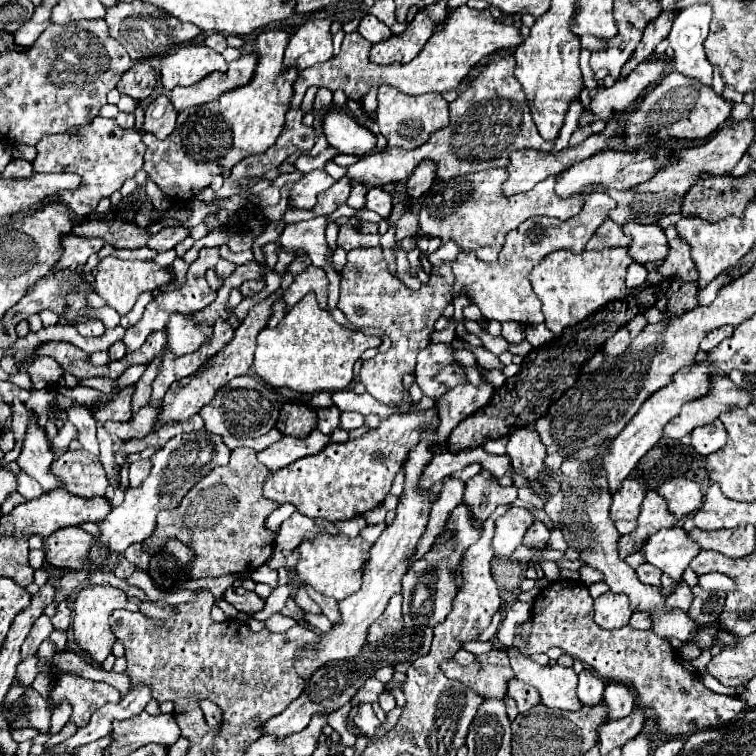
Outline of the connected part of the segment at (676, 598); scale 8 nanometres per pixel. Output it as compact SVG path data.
M680 582L680 584L674 588L674 592L668 596L668 600L666 600L666 606L668 606L668 608L672 608L672 610L682 610L682 612L688 612L690 604L692 604L692 592L690 592L690 588L688 588L684 582Z

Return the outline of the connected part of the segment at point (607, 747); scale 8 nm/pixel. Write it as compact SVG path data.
M634 710L628 716L620 718L620 720L610 720L608 724L600 726L598 734L598 746L602 754L608 754L612 748L616 746L624 746L628 740L632 740L634 736L638 736L642 732L646 724L646 716L642 710Z

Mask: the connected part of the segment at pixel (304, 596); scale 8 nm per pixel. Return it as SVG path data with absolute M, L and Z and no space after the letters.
M302 586L298 592L296 592L296 596L294 596L294 600L296 600L296 604L304 610L304 612L310 612L310 614L320 614L320 606L308 596L308 592L306 592L306 588Z

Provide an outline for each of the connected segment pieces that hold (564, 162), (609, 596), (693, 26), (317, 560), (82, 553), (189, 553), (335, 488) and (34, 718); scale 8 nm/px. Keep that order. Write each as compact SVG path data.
M614 114L614 118L606 124L606 130L602 134L592 134L586 142L582 142L578 148L566 148L558 154L550 154L550 152L538 152L538 150L516 150L516 152L510 152L510 164L506 166L508 170L508 178L504 180L502 184L502 194L504 196L514 196L518 192L528 192L530 188L534 188L534 184L546 180L548 176L556 176L564 170L568 170L572 164L576 162L582 162L584 158L590 158L594 156L598 150L604 150L604 146L612 140L612 136L618 132L618 118Z
M606 592L600 598L594 600L594 620L600 628L614 630L628 624L630 616L634 614L634 608L630 606L630 600L624 594Z
M694 4L682 10L668 34L670 48L674 50L674 70L680 74L712 86L712 64L704 56L704 40L708 36L710 6Z
M318 536L314 542L304 540L302 546L298 546L298 550L302 552L302 556L296 564L296 574L302 580L302 584L310 584L314 586L314 590L332 596L336 600L342 600L360 590L360 578L368 562L368 550L370 550L370 544L364 542L362 538Z
M78 526L60 528L58 532L54 532L44 540L46 564L68 570L90 568L84 564L84 560L86 560L86 552L94 542L96 538Z
M170 538L158 554L150 558L148 574L152 576L152 582L156 588L170 592L174 590L176 582L190 580L188 576L188 564L194 560L194 550L186 544L182 544L176 538Z
M424 410L424 412L412 412L412 414L394 414L380 422L378 430L366 432L362 438L348 440L342 444L328 444L318 456L308 456L302 460L296 460L290 464L290 468L282 468L278 472L272 472L264 484L264 496L270 500L276 500L278 504L290 502L296 506L296 510L308 518L324 518L328 522L336 520L350 520L356 516L362 516L364 512L376 508L382 504L384 496L390 492L394 476L400 472L410 448L418 444L418 438L422 430L426 428L438 428L438 410Z
M26 688L26 694L22 698L24 706L20 706L18 716L14 720L14 728L36 728L40 734L50 732L50 706L46 700L34 690Z

